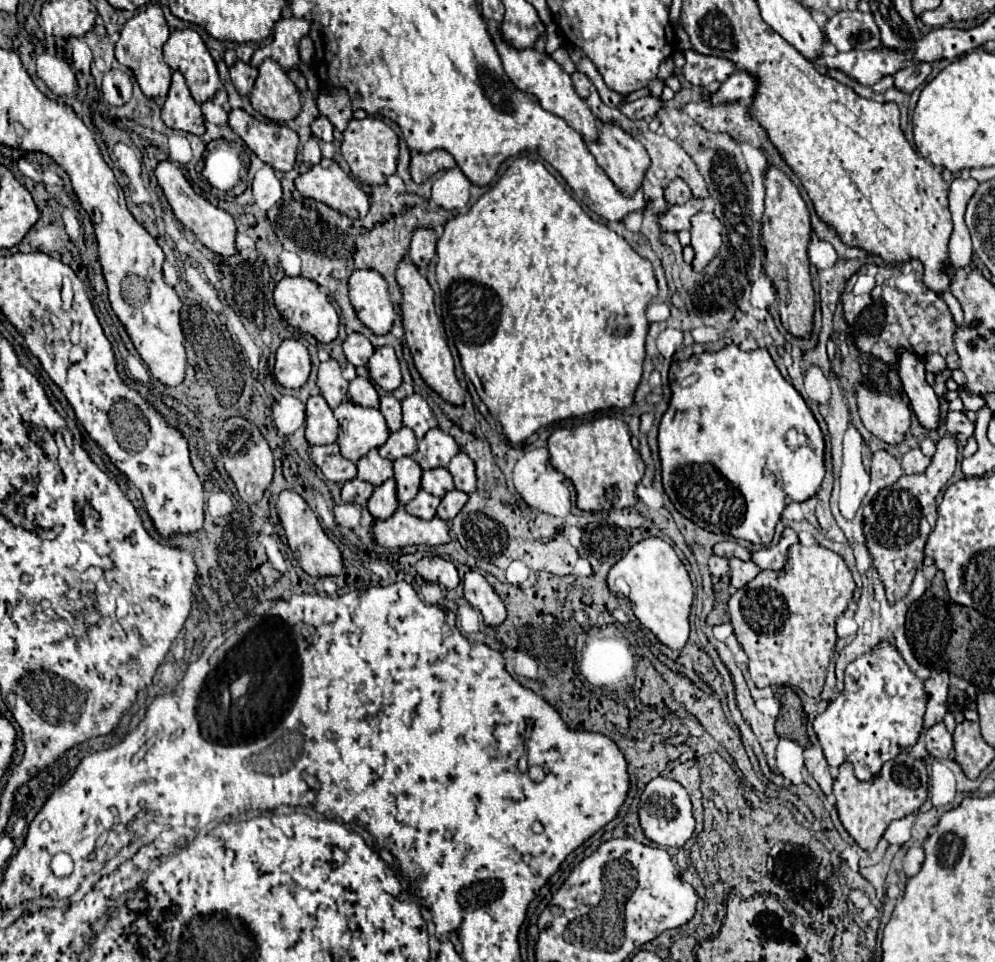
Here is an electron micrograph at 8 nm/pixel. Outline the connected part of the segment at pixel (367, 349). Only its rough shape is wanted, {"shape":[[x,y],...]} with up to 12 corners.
{"shape":[[349,334],[343,352],[353,366],[365,366],[375,348],[363,334]]}

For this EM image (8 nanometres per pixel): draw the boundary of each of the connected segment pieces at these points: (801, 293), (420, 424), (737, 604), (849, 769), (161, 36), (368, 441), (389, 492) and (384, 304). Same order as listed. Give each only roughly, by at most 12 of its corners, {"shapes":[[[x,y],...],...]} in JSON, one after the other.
{"shapes":[[[777,166],[765,168],[765,272],[793,336],[809,336],[809,210]],[[423,396],[401,402],[403,424],[421,440],[437,428],[437,418]],[[793,544],[729,598],[757,688],[817,698],[853,600],[845,560]],[[907,752],[859,782],[843,762],[839,820],[873,850],[927,800],[927,768]],[[147,4],[121,28],[115,58],[147,98],[165,96],[169,26]],[[343,400],[335,408],[341,454],[357,462],[383,446],[383,414]],[[393,478],[377,486],[367,502],[375,520],[387,520],[401,504]],[[355,270],[349,298],[373,334],[387,334],[397,316],[387,282]]]}

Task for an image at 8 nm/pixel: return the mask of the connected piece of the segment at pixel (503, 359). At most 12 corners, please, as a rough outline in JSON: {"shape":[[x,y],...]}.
{"shape":[[539,160],[436,244],[443,322],[519,444],[627,408],[651,262]]}

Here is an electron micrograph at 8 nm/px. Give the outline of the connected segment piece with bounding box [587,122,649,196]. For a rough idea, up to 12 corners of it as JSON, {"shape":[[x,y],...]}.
{"shape":[[599,122],[587,142],[613,184],[631,196],[649,168],[645,148]]}

